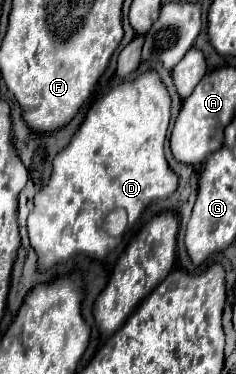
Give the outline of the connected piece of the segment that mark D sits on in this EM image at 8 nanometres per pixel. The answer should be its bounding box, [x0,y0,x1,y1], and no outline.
[28,70,178,270]

